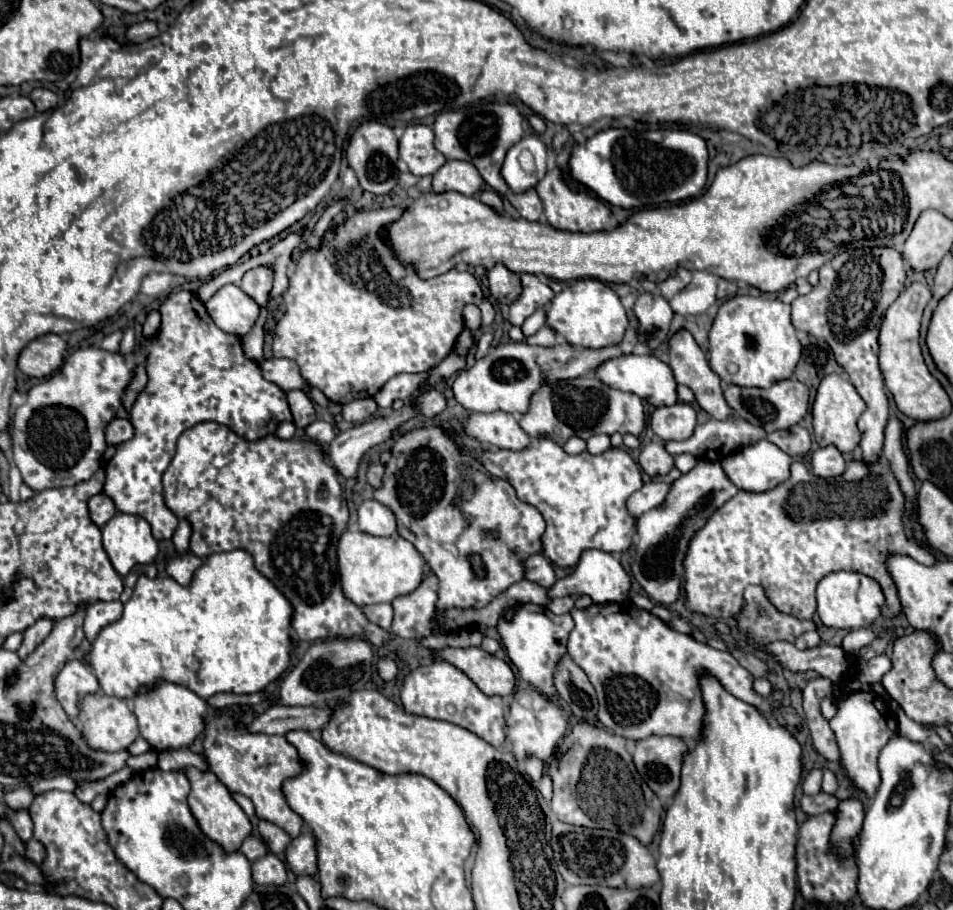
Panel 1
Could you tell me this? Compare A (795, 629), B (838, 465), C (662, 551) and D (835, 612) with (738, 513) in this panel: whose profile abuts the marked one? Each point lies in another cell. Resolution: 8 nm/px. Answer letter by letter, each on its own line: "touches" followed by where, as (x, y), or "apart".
A: touches (770, 601)
B: touches (820, 476)
C: touches (697, 532)
D: touches (851, 571)

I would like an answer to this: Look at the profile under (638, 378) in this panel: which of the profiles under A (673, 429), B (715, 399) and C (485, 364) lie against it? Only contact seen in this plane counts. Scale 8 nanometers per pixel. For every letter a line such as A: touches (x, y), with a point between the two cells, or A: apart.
A: touches (667, 404)
B: touches (673, 374)
C: touches (611, 358)

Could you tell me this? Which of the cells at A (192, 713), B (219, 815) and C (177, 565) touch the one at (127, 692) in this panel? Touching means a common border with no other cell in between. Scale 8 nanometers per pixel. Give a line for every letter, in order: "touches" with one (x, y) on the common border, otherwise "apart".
A: touches (175, 684)
B: apart
C: touches (190, 580)

